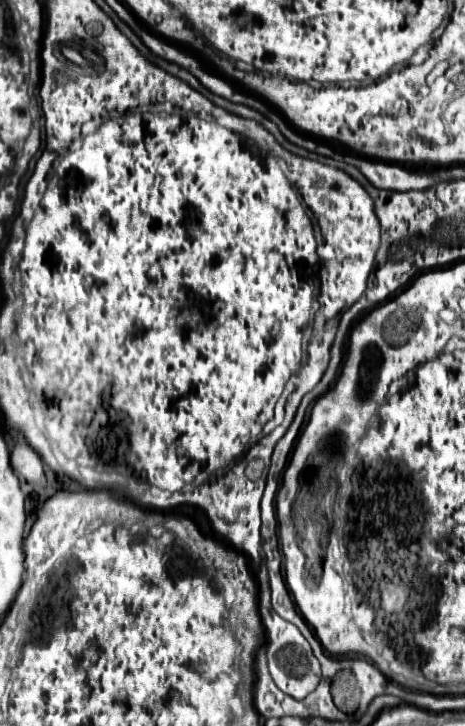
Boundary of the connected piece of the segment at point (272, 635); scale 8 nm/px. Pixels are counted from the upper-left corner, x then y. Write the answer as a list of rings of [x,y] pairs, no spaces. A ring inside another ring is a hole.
[[[260,587],[260,597],[258,597],[258,611],[262,617],[264,633],[266,633],[266,657],[268,657],[268,671],[280,691],[294,699],[304,699],[310,691],[320,681],[320,663],[312,655],[312,649],[308,641],[302,637],[302,633],[288,621],[284,621],[270,605],[270,591],[266,587]],[[294,667],[294,675],[292,675]]]

